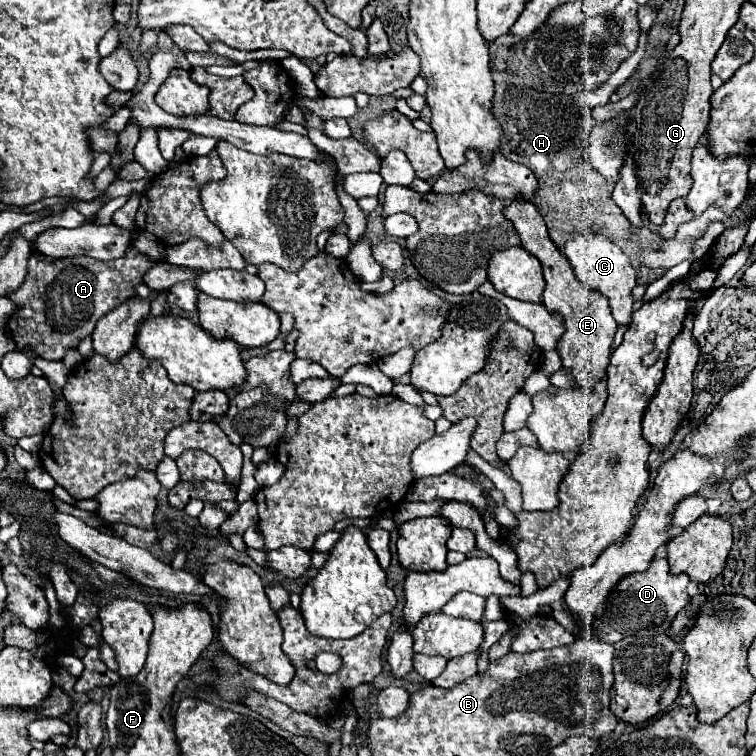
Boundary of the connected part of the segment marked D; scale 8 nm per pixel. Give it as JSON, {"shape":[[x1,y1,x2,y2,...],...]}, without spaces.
{"shape":[[652,558,646,572,624,576,606,598,604,620,610,628,624,636,654,636,666,632,674,616,690,602,686,592,690,578,686,574,672,574,666,558]]}

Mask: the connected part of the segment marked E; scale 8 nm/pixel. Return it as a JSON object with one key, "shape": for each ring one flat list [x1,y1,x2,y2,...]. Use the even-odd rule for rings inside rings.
{"shape":[[518,196,514,202,510,200,510,204,504,208,504,216,514,224,516,234,522,240,522,248,526,248,530,254,534,254,542,262,544,280,546,280,542,302,552,312,558,312,564,316,566,332,562,334,562,338,558,342,558,352,560,352,564,368,568,368,572,372,576,386,580,386,584,390,592,390,594,384,606,372,608,354,610,354,608,348,612,344,612,338,614,338,614,332,618,326,606,298,598,290,586,290,582,286,582,282,574,274,574,268,568,262,568,258,556,248,556,244,548,236,546,222,544,222,540,210,536,208,536,204]]}

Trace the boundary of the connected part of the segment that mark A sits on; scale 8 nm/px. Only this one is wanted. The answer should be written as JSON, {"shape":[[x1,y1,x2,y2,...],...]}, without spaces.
{"shape":[[134,246,126,250,126,256,108,262,90,256,46,258,34,252,30,256,26,280,18,290,8,294,18,306,8,320,8,330,16,348,22,350,30,346,46,360,62,360,68,350,76,350,80,340,94,332,96,322,104,314,136,296,136,286,144,284,144,274,152,266,156,266,156,260,138,252]]}

